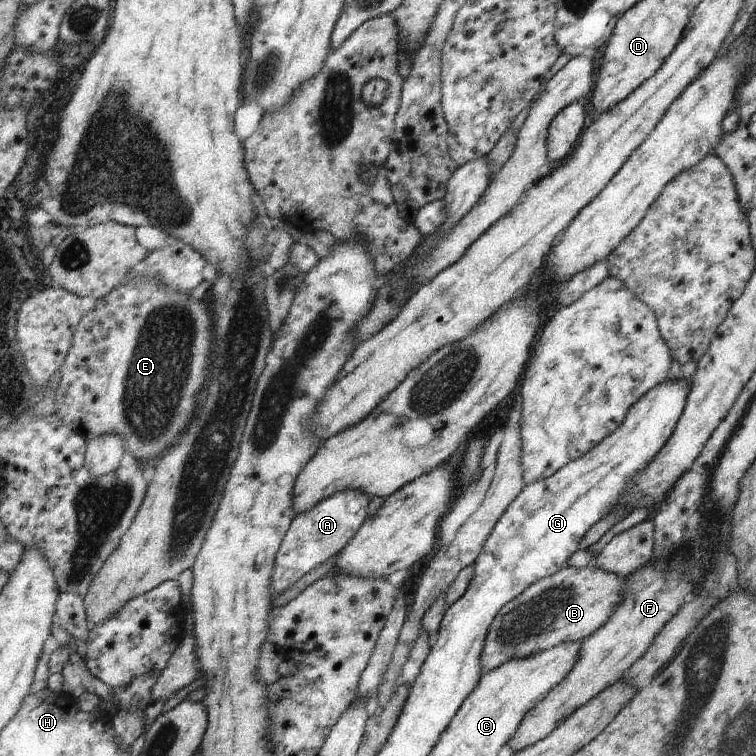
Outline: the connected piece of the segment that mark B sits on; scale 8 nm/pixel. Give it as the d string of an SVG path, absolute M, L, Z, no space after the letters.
M592 562L583 568L567 566L555 576L537 580L493 620L482 656L483 671L495 670L509 660L527 658L565 642L585 640L609 622L628 594L628 578L605 572Z

